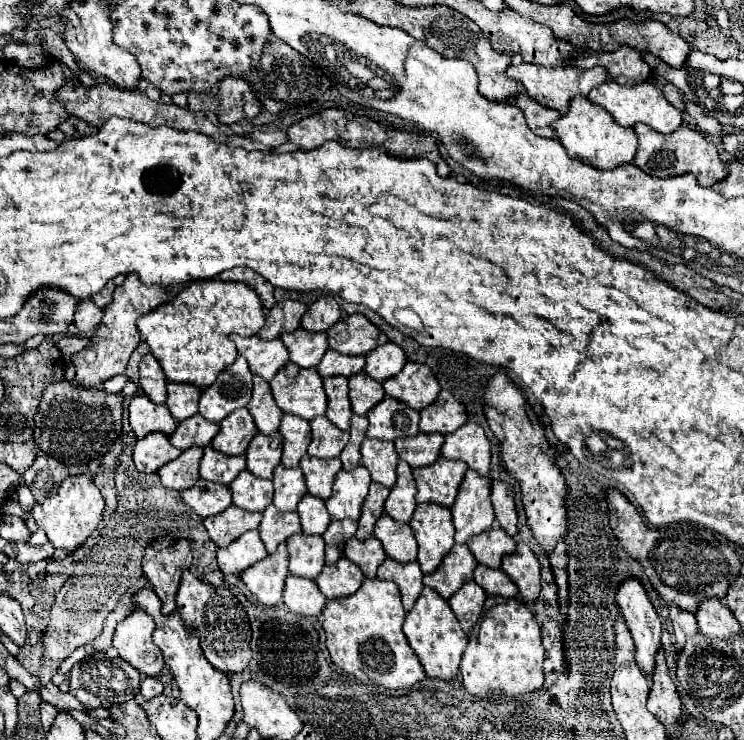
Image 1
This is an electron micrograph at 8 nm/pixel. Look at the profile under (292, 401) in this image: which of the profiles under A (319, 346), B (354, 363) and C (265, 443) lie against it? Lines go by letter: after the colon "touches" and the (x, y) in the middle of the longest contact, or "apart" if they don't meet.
A: touches (300, 365)
B: touches (318, 373)
C: apart

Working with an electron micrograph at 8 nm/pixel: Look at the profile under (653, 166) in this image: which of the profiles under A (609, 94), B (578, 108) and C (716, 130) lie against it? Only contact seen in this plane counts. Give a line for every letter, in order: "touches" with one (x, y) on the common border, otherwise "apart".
A: touches (655, 129)
B: touches (637, 144)
C: touches (700, 130)

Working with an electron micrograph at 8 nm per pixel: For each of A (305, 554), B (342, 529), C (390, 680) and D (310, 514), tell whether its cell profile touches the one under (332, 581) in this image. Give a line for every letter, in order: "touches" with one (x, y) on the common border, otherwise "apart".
A: touches (319, 572)
B: touches (335, 562)
C: touches (348, 595)
D: apart

